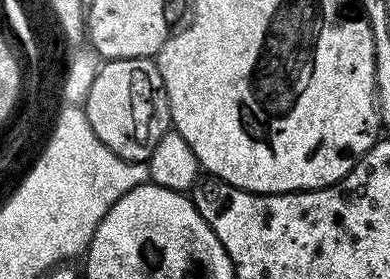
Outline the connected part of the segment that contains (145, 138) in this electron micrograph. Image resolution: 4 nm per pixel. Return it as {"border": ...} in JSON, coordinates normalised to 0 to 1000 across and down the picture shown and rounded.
{"border":[[[287,208],[264,219],[244,262],[215,362],[226,444],[297,559],[323,581],[382,584],[410,487],[441,452],[421,287],[395,208]]]}

